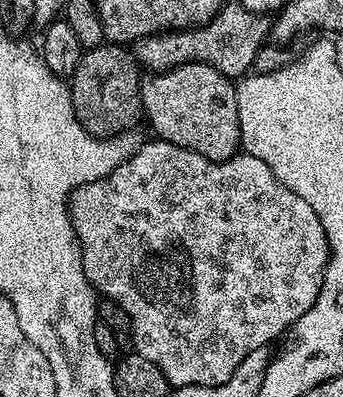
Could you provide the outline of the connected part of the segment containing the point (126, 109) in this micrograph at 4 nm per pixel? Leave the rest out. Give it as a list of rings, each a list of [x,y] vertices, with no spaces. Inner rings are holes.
[[[109,47],[105,49],[84,50],[79,67],[71,78],[73,106],[78,119],[88,133],[98,135],[116,135],[134,128],[137,117],[142,116],[141,82],[142,70],[137,58],[125,47]]]

